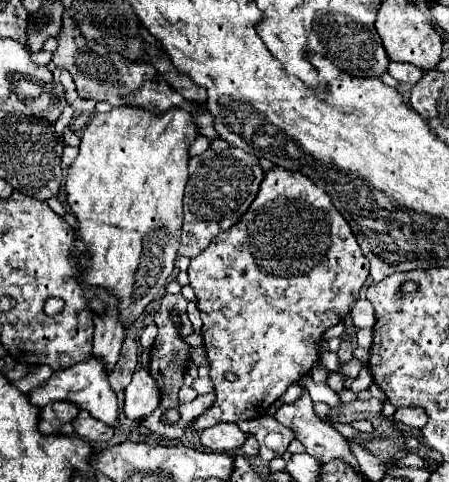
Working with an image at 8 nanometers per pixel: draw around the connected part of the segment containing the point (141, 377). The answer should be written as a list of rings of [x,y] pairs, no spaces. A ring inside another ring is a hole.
[[[137,370],[129,386],[125,388],[123,412],[131,420],[141,420],[153,414],[153,410],[159,406],[159,398],[161,392],[157,390],[157,384],[151,374],[147,370]]]

